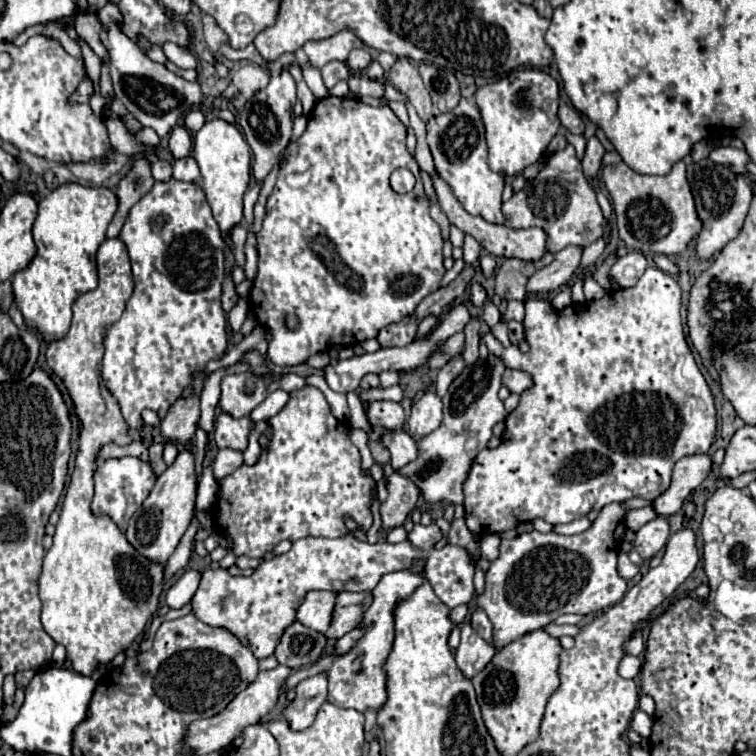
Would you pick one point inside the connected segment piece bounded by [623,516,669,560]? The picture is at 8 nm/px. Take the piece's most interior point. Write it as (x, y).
(653, 536)

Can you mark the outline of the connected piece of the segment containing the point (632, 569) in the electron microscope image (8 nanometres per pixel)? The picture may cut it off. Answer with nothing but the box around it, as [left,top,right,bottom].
[617,552,639,578]

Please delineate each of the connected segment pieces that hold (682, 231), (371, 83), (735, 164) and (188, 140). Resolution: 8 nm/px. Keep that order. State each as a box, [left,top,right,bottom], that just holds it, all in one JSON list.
[[601,160,703,256],[347,74,385,98],[709,146,749,174],[168,125,192,159]]

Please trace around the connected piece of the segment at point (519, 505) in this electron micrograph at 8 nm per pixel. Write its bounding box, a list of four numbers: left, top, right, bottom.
[463,268,717,534]

